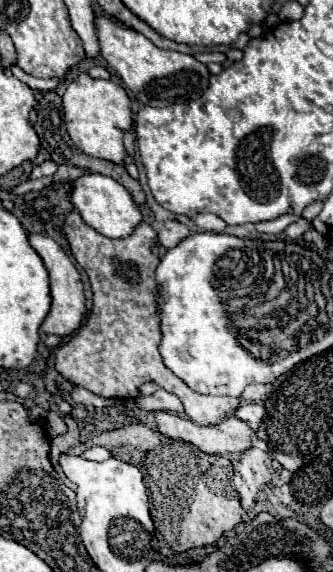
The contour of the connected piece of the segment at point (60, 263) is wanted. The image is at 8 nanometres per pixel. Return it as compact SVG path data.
M30 235L30 245L38 251L38 255L42 257L48 273L50 273L50 291L52 291L52 307L50 313L46 317L46 321L42 323L42 331L44 333L52 333L58 337L66 337L72 331L76 331L84 319L86 313L86 299L84 299L84 285L82 285L82 277L76 269L76 265L70 261L68 253L50 237L44 235Z

